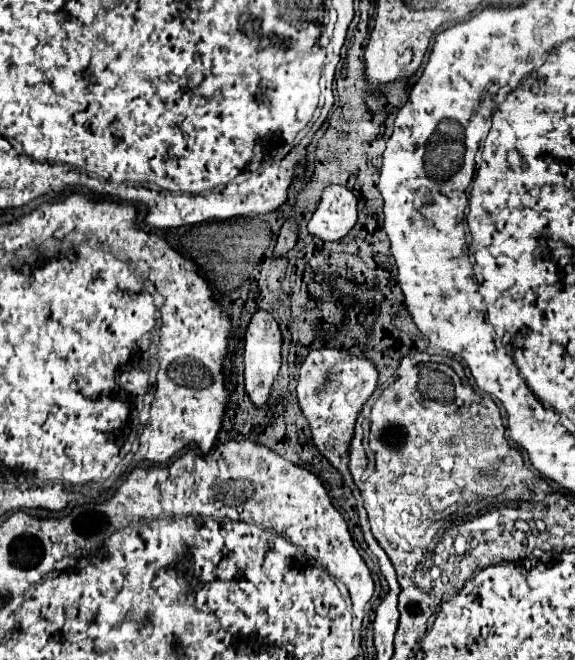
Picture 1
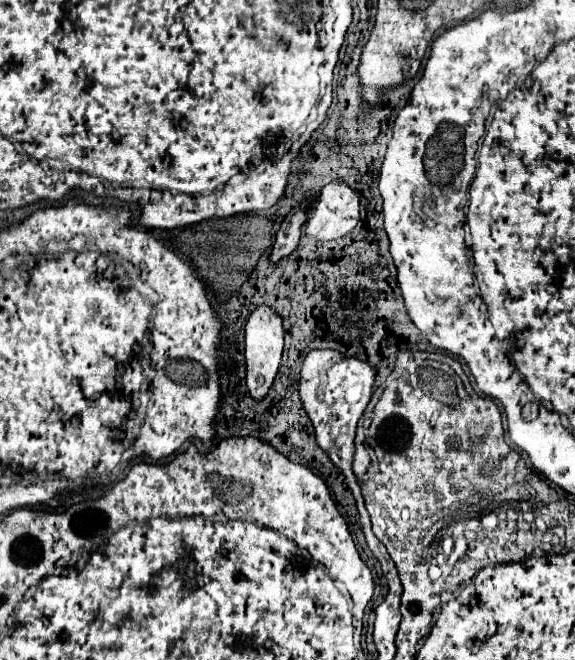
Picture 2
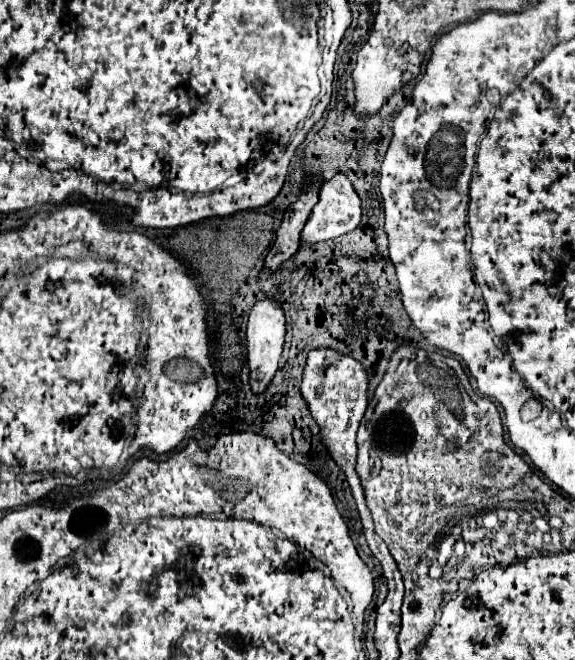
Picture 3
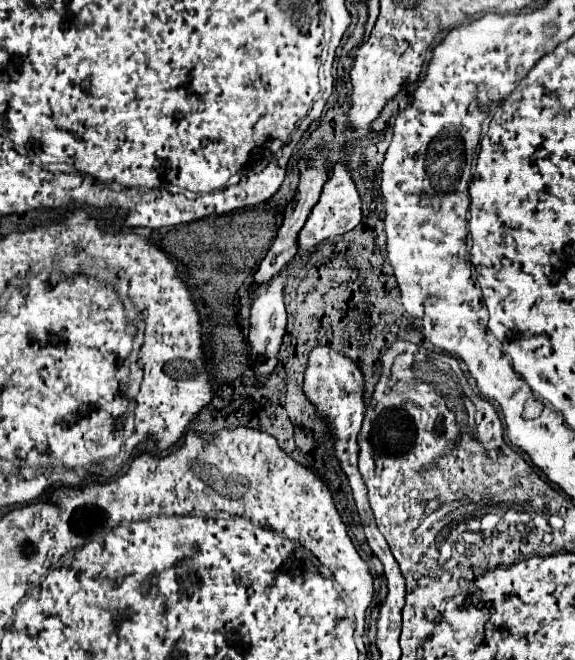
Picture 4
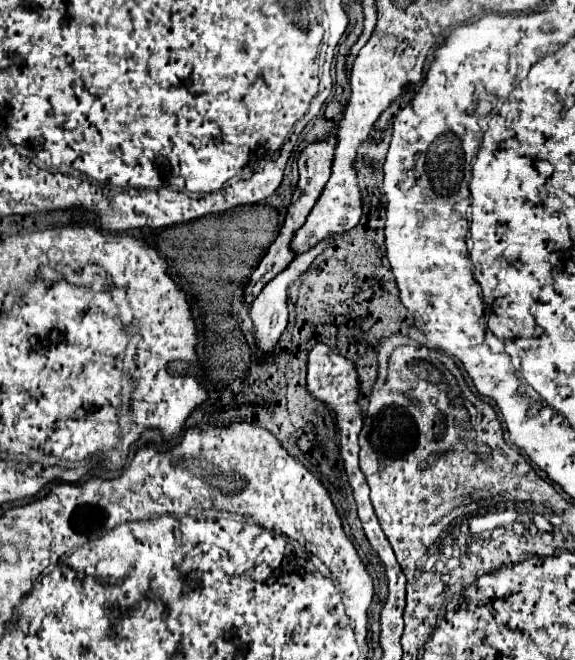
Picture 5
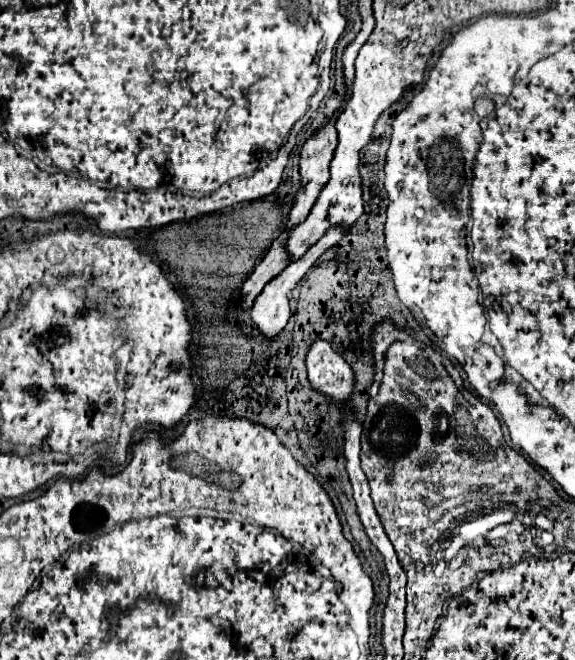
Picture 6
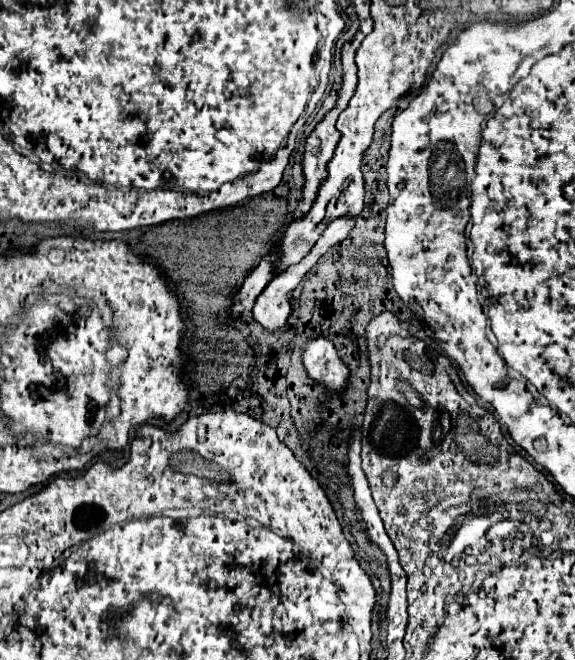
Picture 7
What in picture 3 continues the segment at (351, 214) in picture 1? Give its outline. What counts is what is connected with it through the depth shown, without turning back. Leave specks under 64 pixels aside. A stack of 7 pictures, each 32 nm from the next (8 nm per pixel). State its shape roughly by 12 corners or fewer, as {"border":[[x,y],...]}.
{"border":[[338,172],[300,234],[304,244],[348,234],[360,224],[360,198]]}

